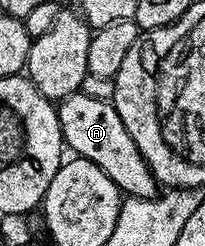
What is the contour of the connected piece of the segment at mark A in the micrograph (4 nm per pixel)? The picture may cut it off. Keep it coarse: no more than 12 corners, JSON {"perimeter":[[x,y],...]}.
{"perimeter":[[59,101],[65,145],[125,197],[158,185],[112,103]]}

